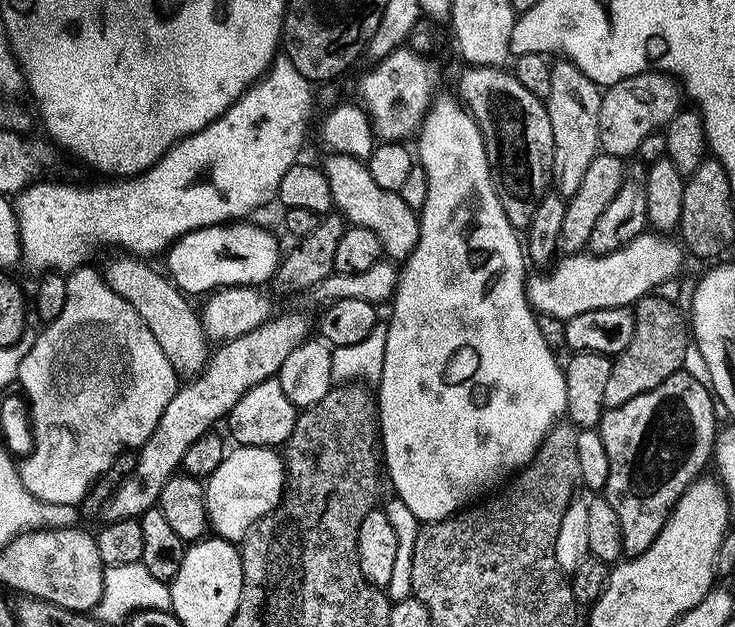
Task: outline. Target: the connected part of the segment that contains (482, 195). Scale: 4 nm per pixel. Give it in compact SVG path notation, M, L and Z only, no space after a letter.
M444 96L441 98L433 99L432 103L428 105L428 111L425 112L423 120L420 122L418 129L420 141L414 144L415 151L418 153L418 164L424 168L426 174L426 182L428 189L426 190L426 200L424 207L418 212L420 218L420 237L414 246L414 250L408 255L407 260L403 261L402 267L398 272L398 279L396 281L396 291L392 293L390 307L392 307L392 321L386 324L388 333L386 334L386 354L382 362L382 374L378 381L378 423L380 426L380 447L382 449L382 464L386 469L386 476L392 479L392 488L396 491L398 499L404 503L404 508L412 516L417 516L420 522L431 522L434 520L445 520L448 516L454 516L457 512L461 511L465 506L471 505L477 499L476 495L479 494L483 488L491 486L495 480L500 480L511 477L513 473L524 467L524 465L531 462L532 457L540 450L541 442L546 438L546 434L551 430L553 424L557 423L565 415L564 407L566 406L566 382L564 381L564 370L561 361L556 361L554 353L548 349L548 340L544 337L544 332L540 329L541 321L538 319L537 313L534 311L531 304L528 303L528 294L526 291L526 271L524 272L524 264L526 265L526 252L522 247L522 240L518 237L517 229L512 227L511 222L506 218L506 210L502 210L502 202L496 193L496 187L492 185L492 169L488 167L488 155L486 154L486 146L484 139L480 133L480 128L476 125L476 120L472 117L472 113L464 107L459 99Z

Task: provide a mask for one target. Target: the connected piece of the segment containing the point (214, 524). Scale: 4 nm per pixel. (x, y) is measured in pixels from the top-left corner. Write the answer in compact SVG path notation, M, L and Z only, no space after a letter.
M243 446L233 449L225 455L218 470L207 477L204 501L211 531L221 540L240 542L261 518L280 505L286 491L286 473L283 455L277 449Z

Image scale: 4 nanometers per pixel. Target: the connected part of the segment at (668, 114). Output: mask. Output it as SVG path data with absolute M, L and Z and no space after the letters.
M643 72L628 76L618 83L607 85L600 99L599 140L601 151L607 156L620 159L635 155L648 134L667 127L669 121L681 109L682 88L669 73Z

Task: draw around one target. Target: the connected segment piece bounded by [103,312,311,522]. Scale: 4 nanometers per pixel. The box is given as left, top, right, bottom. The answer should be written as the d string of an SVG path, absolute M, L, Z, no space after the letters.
M292 312L280 318L270 318L262 326L240 335L236 339L221 343L211 353L208 364L197 378L184 382L177 387L170 406L162 410L154 434L138 450L136 465L127 479L115 485L116 493L108 500L104 508L104 520L134 520L146 510L157 507L160 503L162 486L169 478L177 475L178 469L186 458L186 450L198 442L207 432L217 426L216 420L223 421L238 399L266 379L279 375L286 357L309 337L310 322L306 315Z

